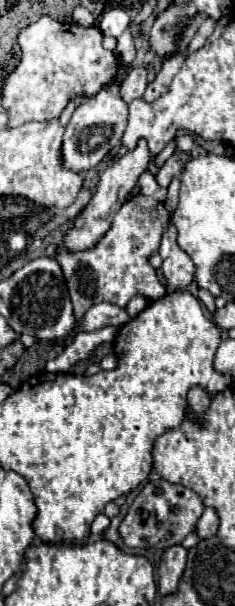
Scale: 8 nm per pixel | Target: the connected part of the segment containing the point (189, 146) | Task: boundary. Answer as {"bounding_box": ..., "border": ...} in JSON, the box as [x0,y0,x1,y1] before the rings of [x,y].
{"bounding_box":[176,133,200,153],"border":[[[190,133],[178,135],[176,137],[176,147],[182,149],[182,151],[186,151],[186,153],[198,153],[200,151],[200,147],[194,143],[194,135],[190,135]]]}

